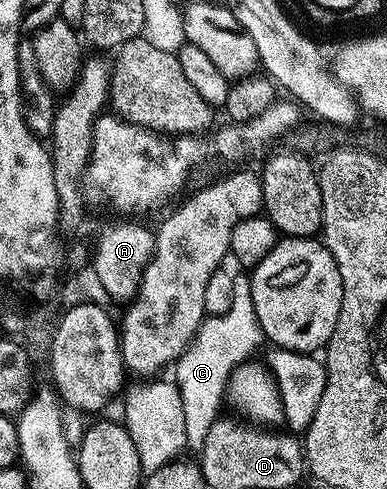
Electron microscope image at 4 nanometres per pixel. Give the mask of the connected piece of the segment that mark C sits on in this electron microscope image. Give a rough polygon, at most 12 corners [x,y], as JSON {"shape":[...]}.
{"shape":[[249,277],[175,362],[186,446],[222,416],[229,376],[265,341]]}

